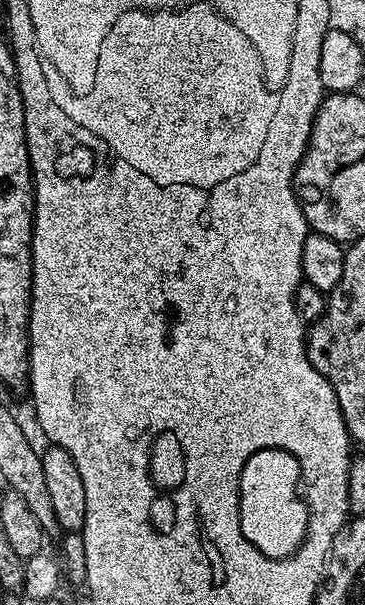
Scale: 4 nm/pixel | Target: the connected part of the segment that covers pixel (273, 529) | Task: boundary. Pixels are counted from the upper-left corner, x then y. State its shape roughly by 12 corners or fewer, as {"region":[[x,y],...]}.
{"region":[[281,448],[249,457],[239,526],[269,558],[307,536],[300,458]]}

